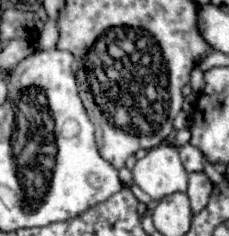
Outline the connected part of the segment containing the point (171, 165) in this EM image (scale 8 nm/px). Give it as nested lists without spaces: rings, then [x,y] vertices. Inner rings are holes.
[[[168,142],[148,150],[132,168],[134,184],[138,184],[152,200],[160,202],[174,192],[186,192],[188,172],[182,166],[178,150]]]

